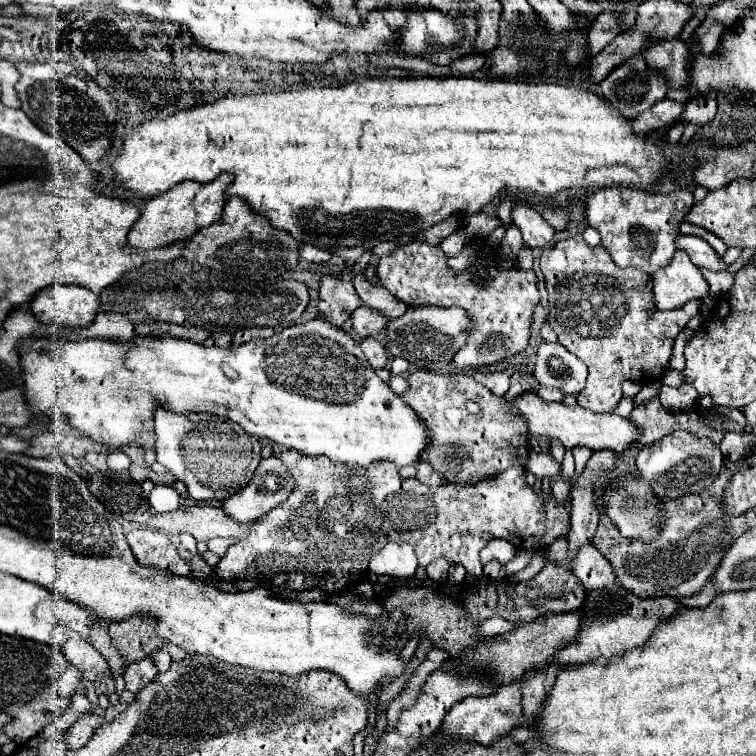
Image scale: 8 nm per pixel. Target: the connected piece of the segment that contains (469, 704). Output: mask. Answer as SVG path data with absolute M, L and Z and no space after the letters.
M513 682L513 684L503 684L501 688L497 688L497 692L489 694L489 696L475 696L475 698L465 698L459 704L455 704L449 714L445 716L445 722L441 726L441 734L447 738L459 738L459 736L469 736L475 742L481 742L485 746L489 746L491 740L495 740L497 736L509 734L515 726L521 724L523 718L523 710L521 710L521 682Z

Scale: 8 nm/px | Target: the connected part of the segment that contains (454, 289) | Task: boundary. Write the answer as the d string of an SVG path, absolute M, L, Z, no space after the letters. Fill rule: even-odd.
M469 236L465 238L465 246L473 246L473 254L463 272L455 272L447 266L447 256L439 246L413 240L411 244L399 246L393 254L379 260L377 278L397 300L409 306L459 306L467 312L473 328L469 328L465 348L453 356L453 364L457 368L483 368L497 362L507 362L529 344L533 312L539 304L537 274L535 270L519 268L517 262L509 264L503 260L499 250L489 248L487 238ZM475 276L485 278L485 284L473 284Z

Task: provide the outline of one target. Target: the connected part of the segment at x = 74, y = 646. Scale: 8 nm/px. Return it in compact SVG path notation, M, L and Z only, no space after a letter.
M69 632L63 644L63 652L65 652L65 658L71 664L75 664L79 670L95 670L101 676L109 674L107 660L87 640L77 636L77 632Z

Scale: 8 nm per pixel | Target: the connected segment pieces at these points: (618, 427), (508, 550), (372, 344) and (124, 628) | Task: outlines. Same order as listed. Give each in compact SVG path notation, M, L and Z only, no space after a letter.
M523 392L515 398L511 404L513 416L519 416L525 420L529 434L533 438L551 438L551 440L561 440L565 448L575 448L575 446L587 446L591 450L603 450L609 448L613 452L625 452L631 448L631 444L639 438L641 430L629 420L621 418L617 414L595 414L589 412L587 408L581 406L565 406L557 402L545 402L539 398L535 392Z
M494 539L485 546L480 552L480 560L483 566L493 560L499 560L501 564L507 564L509 560L513 560L517 556L517 550L511 542L505 539Z
M363 338L359 342L365 358L369 360L369 364L377 370L377 368L385 368L387 364L387 354L385 354L385 348L383 344L379 344L375 338Z
M131 616L121 622L109 624L111 644L119 650L123 666L151 656L159 646L161 638L155 634L155 622L145 616Z

